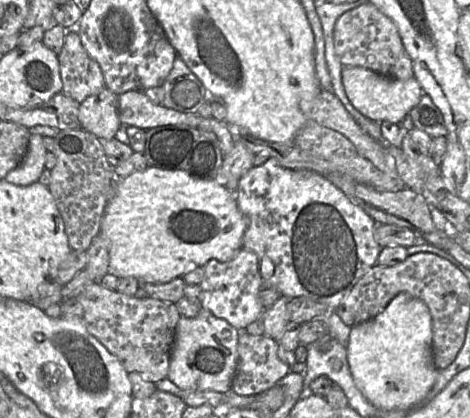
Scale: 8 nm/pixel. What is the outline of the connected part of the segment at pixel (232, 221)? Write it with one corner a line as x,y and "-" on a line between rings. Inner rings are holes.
148,166
143,171
134,172
117,182
115,194
105,208
100,231
108,241
109,273
118,278
135,277
139,282
143,283
162,283
174,278
181,278
191,267
204,266
210,259
216,259
220,262
229,261
242,248
242,240
246,227
247,219
238,208
236,194
222,186
217,180
194,178
183,170
170,170

